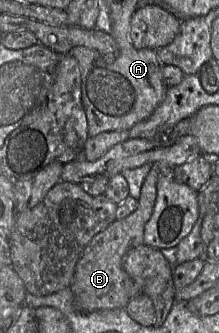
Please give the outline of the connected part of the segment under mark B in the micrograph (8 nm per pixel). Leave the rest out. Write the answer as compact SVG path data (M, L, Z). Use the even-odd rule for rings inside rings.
M151 165L142 184L136 210L122 220L115 220L106 229L96 234L85 247L77 262L71 290L77 308L82 312L123 309L131 299L142 293L138 285L124 270L123 258L132 248L144 244L144 228L150 219L155 200L158 179L172 169Z

